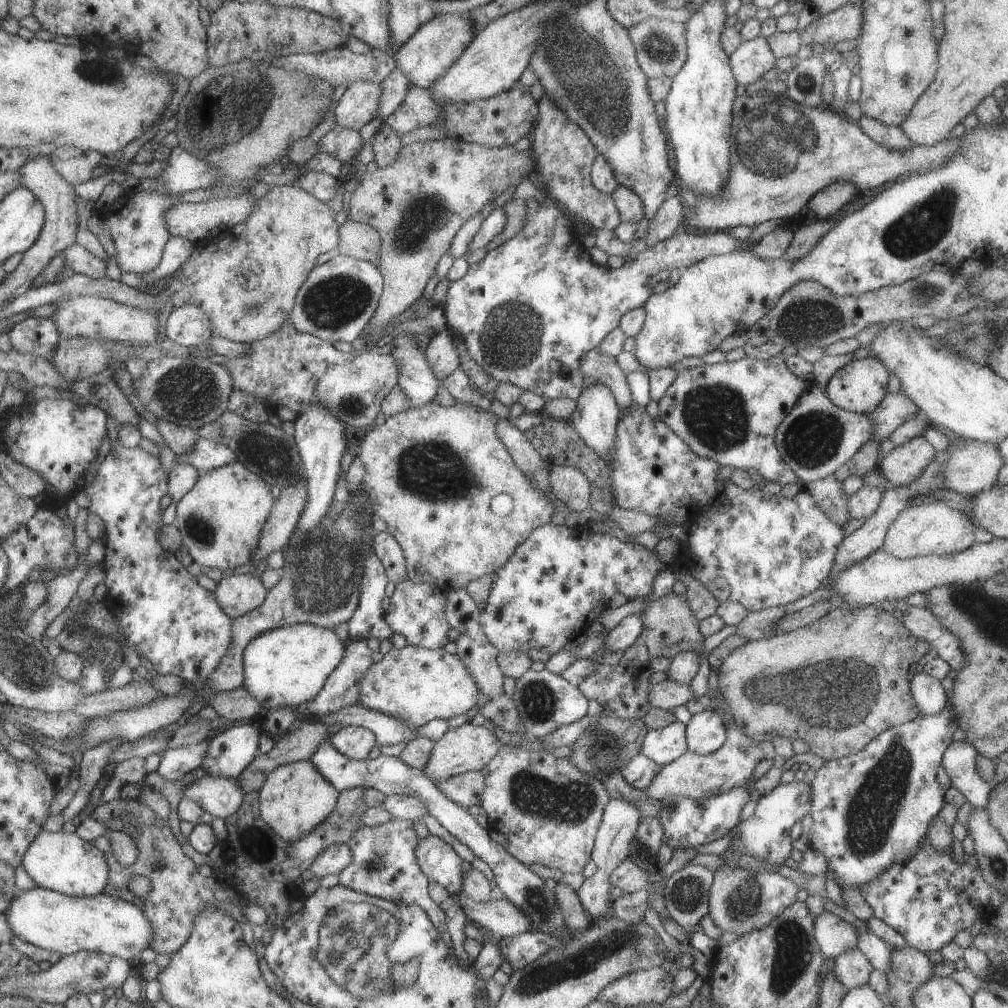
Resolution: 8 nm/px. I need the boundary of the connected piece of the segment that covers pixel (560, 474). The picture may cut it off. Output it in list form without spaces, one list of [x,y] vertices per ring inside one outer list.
[[[565,464],[552,465],[549,480],[553,496],[569,511],[581,512],[590,507],[589,481],[578,468]]]

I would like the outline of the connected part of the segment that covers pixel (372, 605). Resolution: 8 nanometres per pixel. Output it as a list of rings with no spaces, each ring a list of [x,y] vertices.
[[[372,546],[365,547],[365,560],[363,560],[363,576],[359,584],[359,600],[357,608],[353,611],[351,618],[347,621],[348,640],[359,640],[367,638],[389,638],[392,630],[383,620],[381,609],[381,598],[383,598],[383,588],[387,584],[387,577],[373,553]]]

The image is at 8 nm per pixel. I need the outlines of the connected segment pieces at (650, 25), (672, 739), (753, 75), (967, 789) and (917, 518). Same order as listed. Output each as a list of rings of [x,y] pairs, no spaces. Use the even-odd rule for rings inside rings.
[[[651,19],[631,26],[627,34],[635,47],[635,56],[639,68],[646,78],[657,78],[657,76],[675,76],[686,61],[687,46],[685,42],[685,26],[671,20]]]
[[[677,720],[665,728],[648,730],[640,746],[640,753],[659,765],[669,764],[685,751],[685,725]]]
[[[761,35],[747,42],[741,41],[728,57],[733,78],[743,86],[755,82],[767,70],[774,68],[776,59],[767,39]]]
[[[951,741],[941,756],[941,766],[949,776],[950,784],[963,794],[971,806],[985,808],[993,784],[977,774],[975,756],[975,748],[967,741]]]
[[[939,500],[914,505],[901,510],[889,525],[882,541],[882,549],[895,558],[906,559],[916,556],[945,556],[961,552],[973,544],[974,529],[963,512]]]

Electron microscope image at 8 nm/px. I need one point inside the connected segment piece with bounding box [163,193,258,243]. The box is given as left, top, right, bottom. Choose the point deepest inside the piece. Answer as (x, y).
(193, 221)

